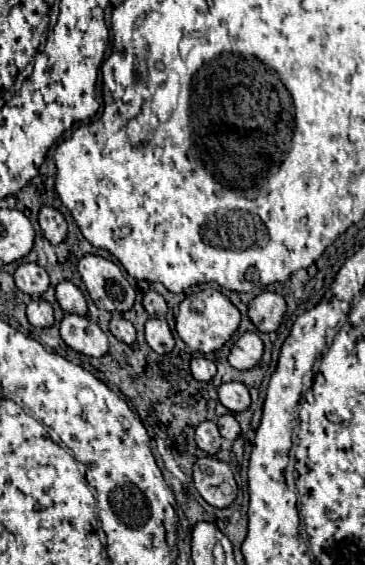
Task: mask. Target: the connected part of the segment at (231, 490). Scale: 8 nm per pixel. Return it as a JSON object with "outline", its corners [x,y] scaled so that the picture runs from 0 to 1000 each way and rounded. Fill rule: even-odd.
{"outline":[[[551,809],[529,823],[529,855],[545,876],[584,897],[622,897],[649,880],[638,834],[616,816],[589,809]]]}

